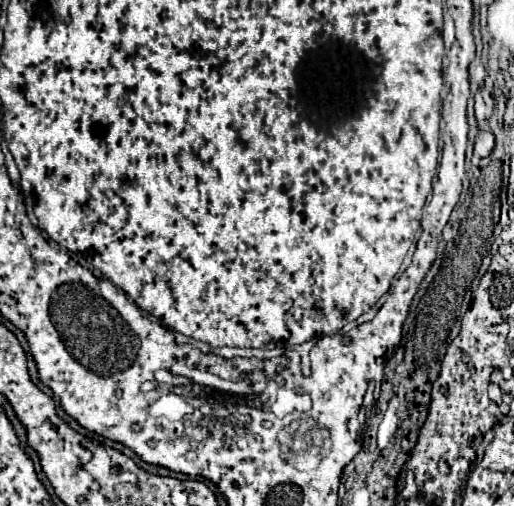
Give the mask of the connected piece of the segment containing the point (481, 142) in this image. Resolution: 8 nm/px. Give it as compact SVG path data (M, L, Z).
M482 130L474 142L474 154L488 156L492 152L492 148L494 148L494 136L488 130Z

